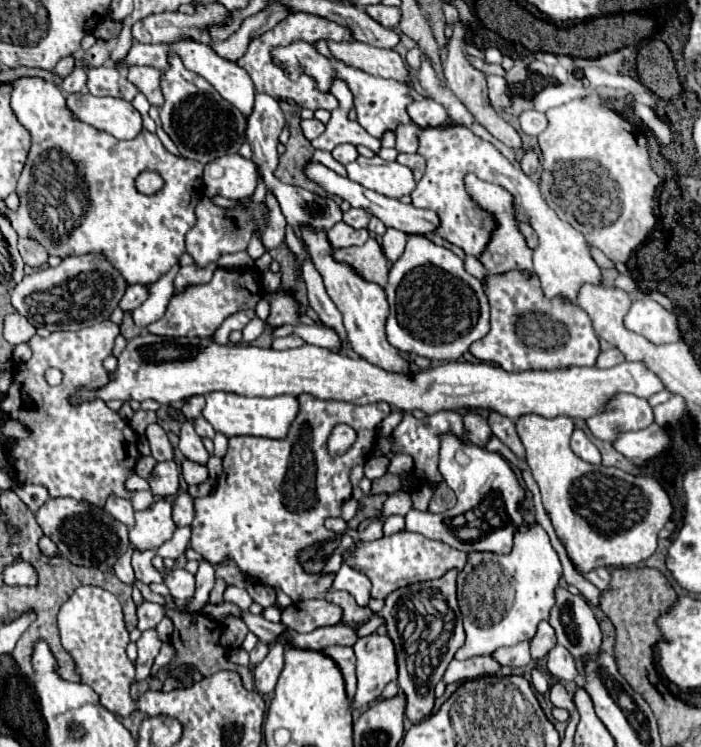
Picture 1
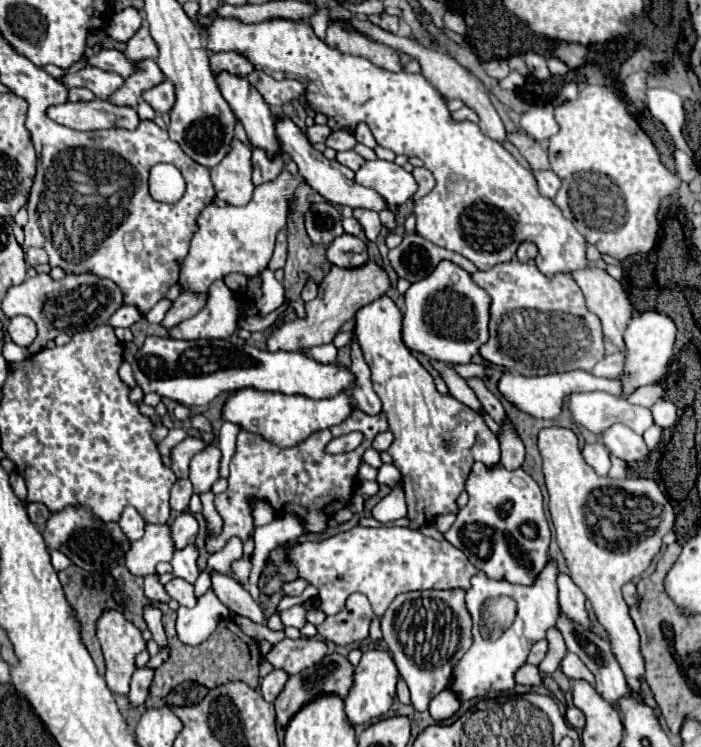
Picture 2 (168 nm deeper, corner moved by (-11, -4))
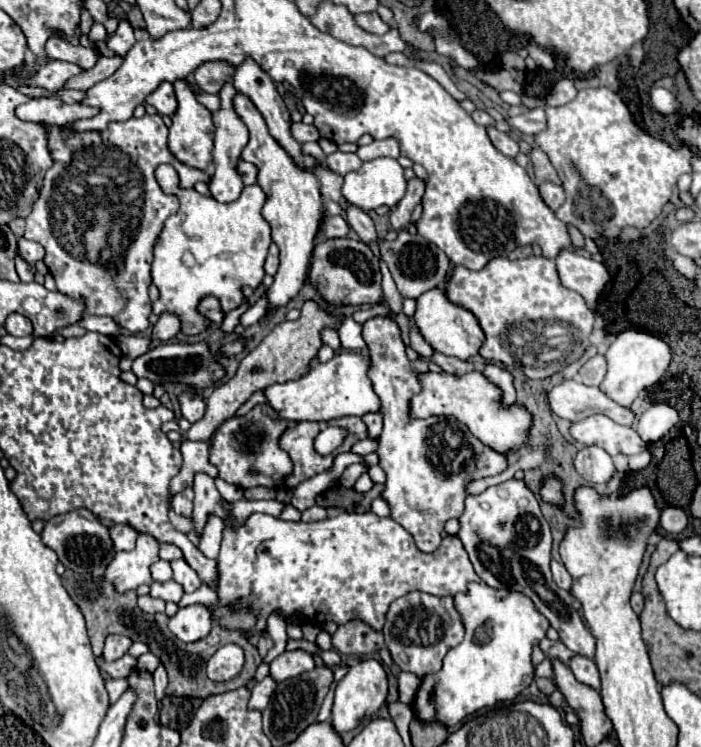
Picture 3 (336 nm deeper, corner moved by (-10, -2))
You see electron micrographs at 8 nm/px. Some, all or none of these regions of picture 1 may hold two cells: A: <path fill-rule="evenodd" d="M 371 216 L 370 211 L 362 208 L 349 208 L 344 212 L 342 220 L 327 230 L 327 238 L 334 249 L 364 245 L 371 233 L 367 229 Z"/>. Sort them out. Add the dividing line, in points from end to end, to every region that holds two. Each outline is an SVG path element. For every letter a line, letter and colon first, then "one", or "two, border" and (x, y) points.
A: two, border (342, 220), (355, 228), (366, 228)

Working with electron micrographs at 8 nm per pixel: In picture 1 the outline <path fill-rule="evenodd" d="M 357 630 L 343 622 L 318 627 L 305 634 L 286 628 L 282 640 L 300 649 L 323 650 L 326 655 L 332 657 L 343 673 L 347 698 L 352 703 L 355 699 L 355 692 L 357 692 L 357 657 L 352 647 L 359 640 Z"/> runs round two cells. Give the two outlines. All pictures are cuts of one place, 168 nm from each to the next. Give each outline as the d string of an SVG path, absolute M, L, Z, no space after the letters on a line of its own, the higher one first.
M343 622L337 623L337 625L318 627L305 634L286 628L282 640L292 643L300 649L322 650L334 645L353 646L359 640L357 630Z
M334 645L322 650L339 665L339 669L341 669L341 673L343 673L343 677L345 678L348 701L354 702L355 692L357 692L357 657L355 656L355 650L353 650L352 646L340 645Z

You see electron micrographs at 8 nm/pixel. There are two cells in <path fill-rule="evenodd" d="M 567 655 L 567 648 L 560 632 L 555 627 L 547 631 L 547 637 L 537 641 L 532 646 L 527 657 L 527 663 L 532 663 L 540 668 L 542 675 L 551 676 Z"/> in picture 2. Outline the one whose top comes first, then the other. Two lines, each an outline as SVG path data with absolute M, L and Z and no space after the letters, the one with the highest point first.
M555 627L547 631L547 637L545 639L549 642L549 648L544 660L541 661L538 667L542 675L551 676L554 671L559 667L561 668L562 660L567 655L567 648L562 635Z
M541 639L540 641L537 641L537 643L535 643L530 650L530 653L527 657L527 663L532 663L536 666L540 665L541 661L544 660L544 657L548 652L548 648L548 640Z

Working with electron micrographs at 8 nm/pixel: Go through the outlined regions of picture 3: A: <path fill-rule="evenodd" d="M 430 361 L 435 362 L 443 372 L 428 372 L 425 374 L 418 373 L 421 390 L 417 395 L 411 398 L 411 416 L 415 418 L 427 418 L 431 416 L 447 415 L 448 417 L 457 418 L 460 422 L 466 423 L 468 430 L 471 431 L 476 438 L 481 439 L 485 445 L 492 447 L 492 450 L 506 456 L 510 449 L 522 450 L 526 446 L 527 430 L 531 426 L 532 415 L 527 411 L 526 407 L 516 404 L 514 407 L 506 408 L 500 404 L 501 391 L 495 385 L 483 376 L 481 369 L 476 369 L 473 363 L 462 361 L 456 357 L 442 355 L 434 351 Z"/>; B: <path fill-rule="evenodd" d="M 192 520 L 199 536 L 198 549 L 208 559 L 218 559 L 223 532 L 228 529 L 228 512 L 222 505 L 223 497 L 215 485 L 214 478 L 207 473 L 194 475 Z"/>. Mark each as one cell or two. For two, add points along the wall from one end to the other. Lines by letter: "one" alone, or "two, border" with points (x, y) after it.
A: two, border (476, 370), (467, 371), (461, 375), (443, 372)
B: two, border (226, 523), (216, 514), (211, 513), (206, 518), (199, 536)

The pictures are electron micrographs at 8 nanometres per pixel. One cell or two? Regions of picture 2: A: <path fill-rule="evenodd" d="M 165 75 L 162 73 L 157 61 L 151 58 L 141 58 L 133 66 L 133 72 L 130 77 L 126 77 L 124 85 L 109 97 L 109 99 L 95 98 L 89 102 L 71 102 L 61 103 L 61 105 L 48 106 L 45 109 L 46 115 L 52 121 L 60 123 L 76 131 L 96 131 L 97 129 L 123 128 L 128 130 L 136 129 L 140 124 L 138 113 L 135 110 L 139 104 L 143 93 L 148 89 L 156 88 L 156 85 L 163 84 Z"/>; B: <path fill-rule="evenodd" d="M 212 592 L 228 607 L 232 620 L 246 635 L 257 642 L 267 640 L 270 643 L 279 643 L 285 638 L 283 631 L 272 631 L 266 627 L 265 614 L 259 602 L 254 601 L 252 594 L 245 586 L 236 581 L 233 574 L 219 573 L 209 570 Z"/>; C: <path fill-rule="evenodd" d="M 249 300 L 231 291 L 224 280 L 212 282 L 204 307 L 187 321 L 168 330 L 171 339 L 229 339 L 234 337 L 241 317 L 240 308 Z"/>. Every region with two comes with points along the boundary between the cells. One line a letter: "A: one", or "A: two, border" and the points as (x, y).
A: two, border (106, 100), (118, 106), (134, 108)
B: two, border (232, 615), (235, 613), (242, 614), (264, 625)
C: one

